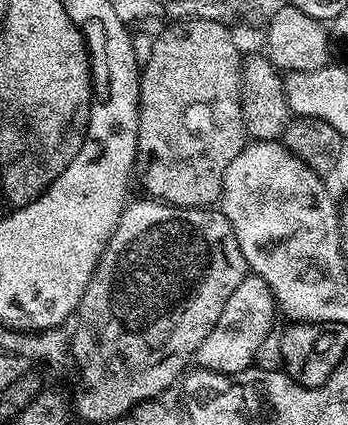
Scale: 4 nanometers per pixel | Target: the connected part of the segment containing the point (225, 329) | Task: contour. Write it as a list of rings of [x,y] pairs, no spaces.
[[[248,276],[237,284],[237,292],[229,296],[225,304],[225,312],[213,324],[213,332],[205,336],[197,355],[197,362],[204,370],[215,370],[219,374],[241,374],[254,363],[257,348],[265,341],[265,336],[276,325],[277,309],[275,298],[265,280],[256,276]]]

